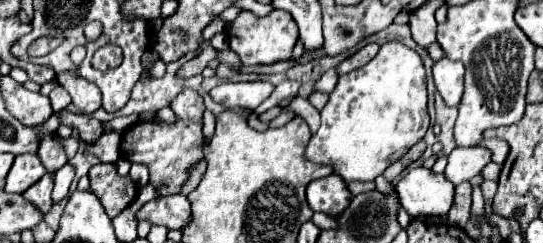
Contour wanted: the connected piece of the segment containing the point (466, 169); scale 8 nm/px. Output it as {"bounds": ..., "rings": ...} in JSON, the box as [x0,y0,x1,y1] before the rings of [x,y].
{"bounds":[444,146,490,186],"rings":[[[480,146],[454,148],[448,154],[448,164],[446,164],[444,176],[448,182],[452,182],[456,186],[456,184],[480,174],[480,170],[488,162],[490,162],[490,152],[486,148],[480,148]]]}

